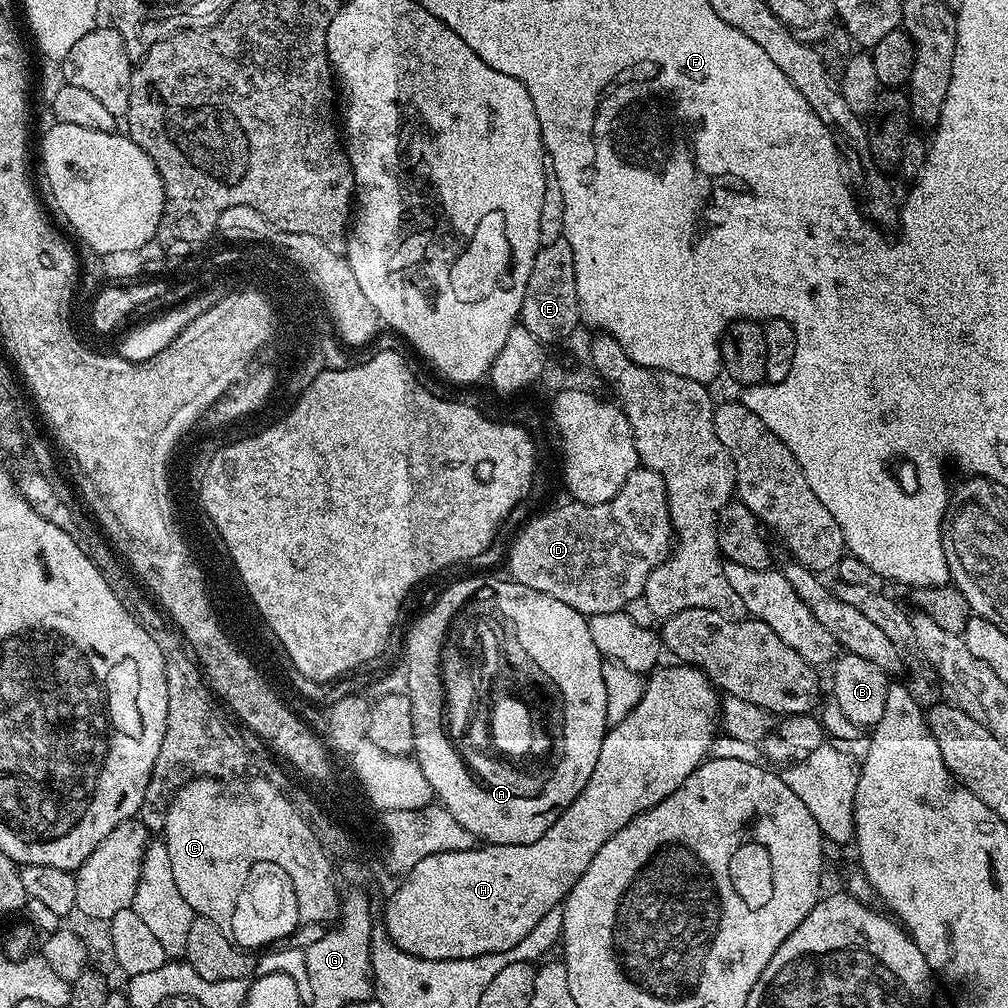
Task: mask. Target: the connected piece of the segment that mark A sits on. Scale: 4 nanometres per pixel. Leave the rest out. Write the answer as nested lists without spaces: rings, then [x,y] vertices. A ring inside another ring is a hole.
[[[461,578],[457,584],[450,585],[413,622],[412,629],[408,632],[408,645],[405,646],[404,652],[408,655],[408,662],[406,662],[408,680],[406,695],[410,698],[410,710],[414,720],[414,746],[412,752],[418,766],[422,768],[422,774],[426,776],[426,782],[430,782],[435,799],[446,810],[450,810],[450,814],[454,814],[455,821],[464,826],[466,830],[470,830],[470,834],[474,834],[481,841],[489,844],[529,844],[530,842],[538,842],[538,838],[542,838],[542,834],[546,834],[546,830],[550,830],[550,826],[554,826],[554,822],[558,817],[570,807],[574,802],[574,798],[578,798],[578,794],[582,794],[586,782],[590,782],[590,774],[594,774],[594,766],[598,762],[598,750],[602,750],[604,734],[610,727],[606,718],[606,682],[602,682],[602,666],[605,661],[601,657],[598,646],[594,646],[594,638],[590,638],[588,621],[581,612],[574,610],[566,602],[558,602],[558,598],[550,598],[550,594],[530,590],[526,586],[517,584],[511,578],[501,578],[500,592],[504,592],[504,608],[508,608],[508,616],[512,616],[512,620],[516,620],[516,632],[520,632],[520,640],[524,640],[524,648],[528,648],[528,652],[532,652],[532,656],[536,656],[536,660],[540,660],[540,664],[491,664],[491,662],[479,658],[465,659],[456,668],[443,673],[443,684],[440,681],[442,670],[436,665],[436,652],[440,652],[440,632],[444,632],[444,620],[448,620],[448,616],[452,616],[452,608],[456,608],[456,604],[460,604],[460,596],[468,596],[468,592],[472,592],[472,588],[476,588],[476,584],[471,584],[467,578]],[[495,692],[500,696],[520,696],[520,716],[492,716],[492,712],[488,707],[492,704],[492,695]],[[444,700],[448,703],[449,708],[448,732],[444,729]]]

